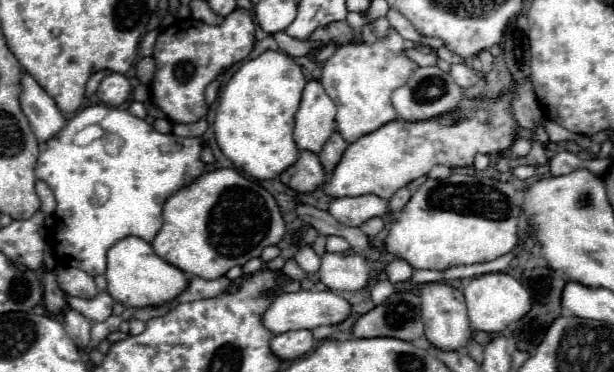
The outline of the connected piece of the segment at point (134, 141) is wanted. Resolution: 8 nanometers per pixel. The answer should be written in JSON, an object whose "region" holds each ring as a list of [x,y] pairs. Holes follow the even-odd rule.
{"region":[[[104,104],[80,110],[56,138],[40,144],[36,162],[36,178],[50,186],[58,204],[54,212],[54,252],[58,264],[98,276],[106,272],[106,252],[114,242],[126,236],[152,242],[162,226],[162,204],[166,198],[206,170],[200,152],[202,138],[160,134],[128,110]],[[90,124],[104,130],[102,138],[88,146],[74,144],[74,136]]]}

